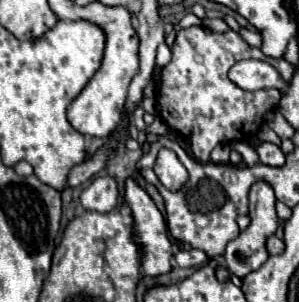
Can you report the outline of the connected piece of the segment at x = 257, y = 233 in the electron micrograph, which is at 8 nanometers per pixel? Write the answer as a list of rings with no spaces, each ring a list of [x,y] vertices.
[[[264,179],[256,181],[256,183],[252,185],[252,189],[250,189],[250,219],[252,219],[252,223],[250,223],[250,227],[248,227],[246,231],[242,231],[232,243],[228,243],[226,253],[224,253],[226,265],[228,265],[230,273],[238,275],[240,279],[246,277],[248,273],[256,271],[256,269],[268,259],[268,253],[266,253],[264,243],[266,243],[268,235],[272,235],[272,233],[276,231],[276,227],[278,227],[278,217],[276,217],[274,203],[276,203],[276,197],[274,197],[272,185],[270,185],[268,181],[264,181]]]

